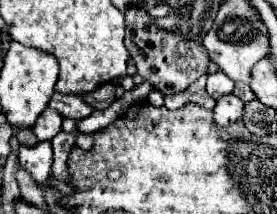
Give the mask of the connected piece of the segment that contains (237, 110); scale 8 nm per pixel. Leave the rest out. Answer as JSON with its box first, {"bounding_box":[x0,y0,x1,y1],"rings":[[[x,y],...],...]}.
{"bounding_box":[214,94,244,126],"rings":[[[226,94],[224,98],[216,100],[214,106],[214,120],[218,126],[228,126],[236,120],[240,120],[244,114],[244,102],[236,98],[234,94]]]}

